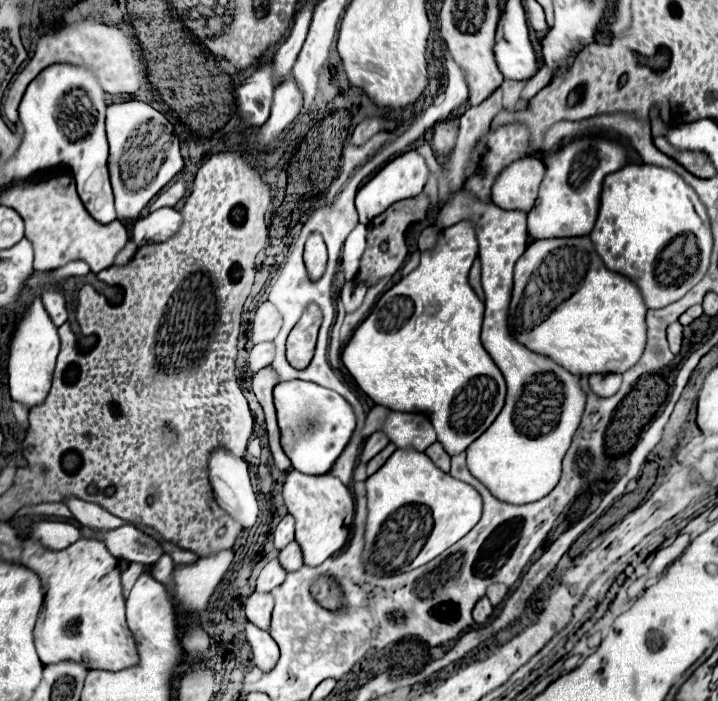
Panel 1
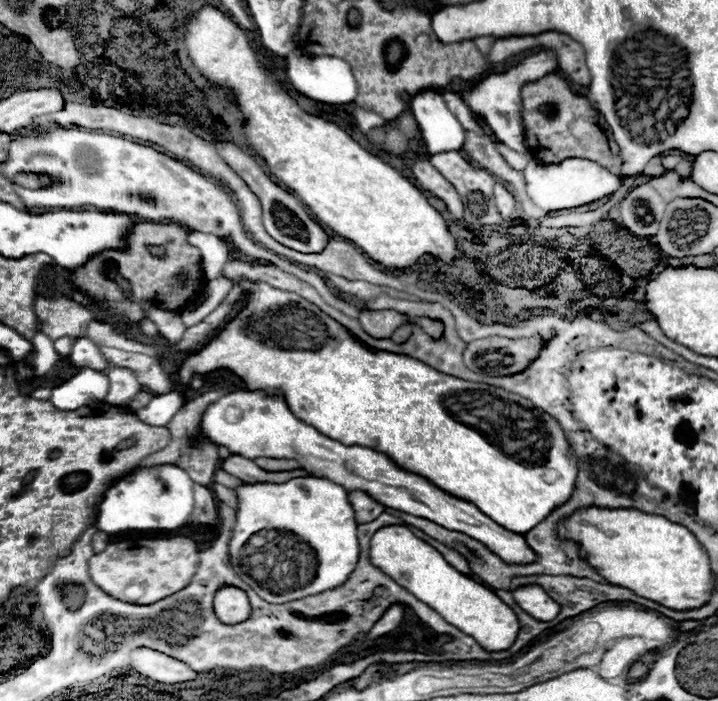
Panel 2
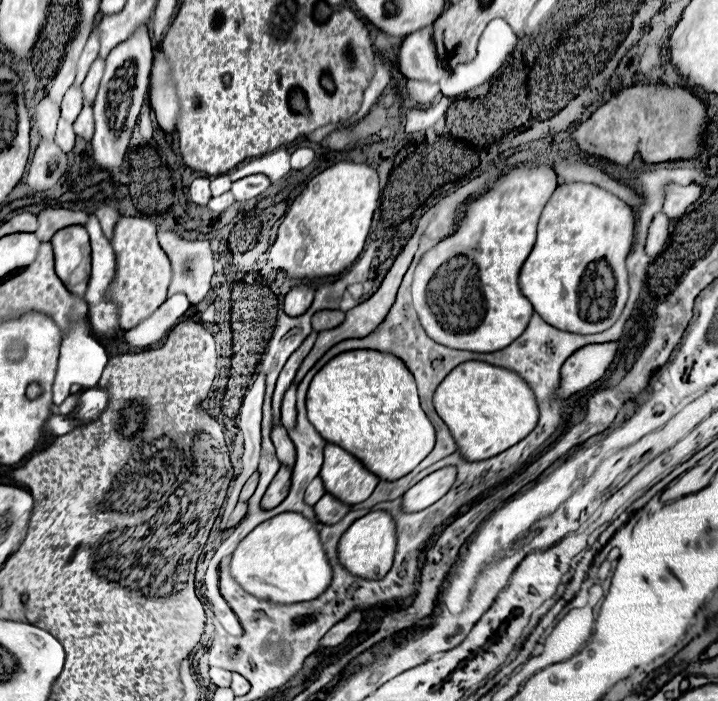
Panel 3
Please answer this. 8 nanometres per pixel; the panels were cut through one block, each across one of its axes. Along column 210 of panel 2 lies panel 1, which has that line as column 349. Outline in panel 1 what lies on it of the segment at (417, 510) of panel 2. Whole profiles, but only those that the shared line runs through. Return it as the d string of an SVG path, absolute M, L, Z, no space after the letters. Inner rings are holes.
M286 380L276 384L274 404L278 412L280 442L292 468L312 476L326 474L356 430L356 414L352 406L334 390L306 380Z

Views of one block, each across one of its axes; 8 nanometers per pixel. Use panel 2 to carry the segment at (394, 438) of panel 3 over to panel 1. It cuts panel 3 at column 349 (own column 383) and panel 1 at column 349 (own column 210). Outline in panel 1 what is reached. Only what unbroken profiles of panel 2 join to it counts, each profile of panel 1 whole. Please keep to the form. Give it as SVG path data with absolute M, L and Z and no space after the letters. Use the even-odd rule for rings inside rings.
M462 220L444 229L438 238L438 244L432 250L422 252L420 266L380 296L376 308L354 330L342 352L344 366L356 380L358 388L374 404L390 410L414 408L398 412L416 412L428 416L436 430L438 442L446 448L450 456L464 452L494 422L504 406L506 396L504 376L480 342L484 304L468 284L468 270L476 256L476 226L470 220ZM428 306L438 306L438 310L434 314L426 314Z

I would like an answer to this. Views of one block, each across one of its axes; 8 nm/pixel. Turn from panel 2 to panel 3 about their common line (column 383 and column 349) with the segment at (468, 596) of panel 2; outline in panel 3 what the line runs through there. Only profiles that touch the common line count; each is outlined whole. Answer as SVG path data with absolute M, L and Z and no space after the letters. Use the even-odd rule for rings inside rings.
M370 512L364 518L356 520L340 538L338 544L338 558L342 566L356 576L366 576L370 580L380 580L392 568L396 554L396 522L388 512Z

